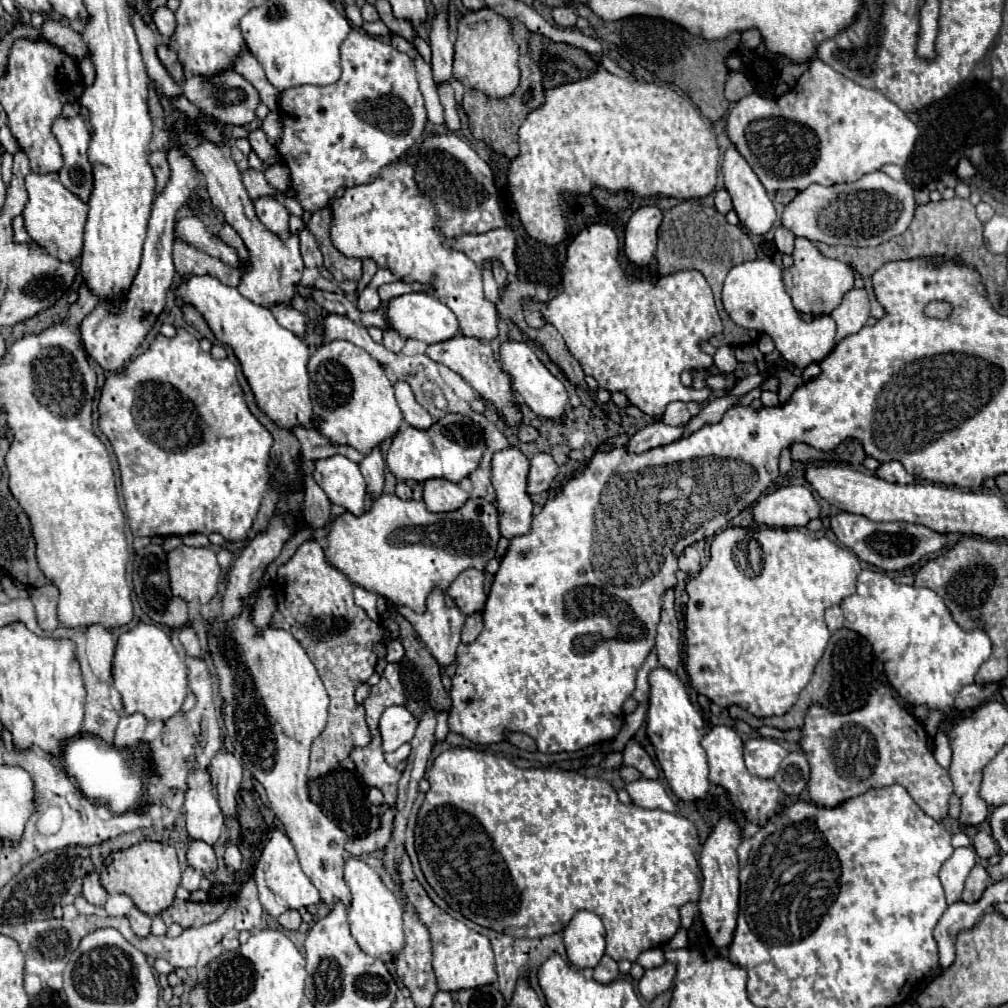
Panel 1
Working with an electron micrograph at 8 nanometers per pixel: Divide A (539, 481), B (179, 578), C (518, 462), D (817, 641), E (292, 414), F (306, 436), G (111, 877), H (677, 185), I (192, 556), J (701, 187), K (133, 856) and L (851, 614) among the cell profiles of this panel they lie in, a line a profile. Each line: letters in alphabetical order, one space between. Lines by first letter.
A
B I
C
D
E
F
G K
H J
L

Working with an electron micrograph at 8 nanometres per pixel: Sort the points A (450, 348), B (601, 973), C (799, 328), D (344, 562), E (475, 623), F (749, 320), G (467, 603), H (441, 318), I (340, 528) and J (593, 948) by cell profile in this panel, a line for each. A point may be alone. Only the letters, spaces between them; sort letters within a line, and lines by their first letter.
A
B
C F
D I
E
G
H
J

